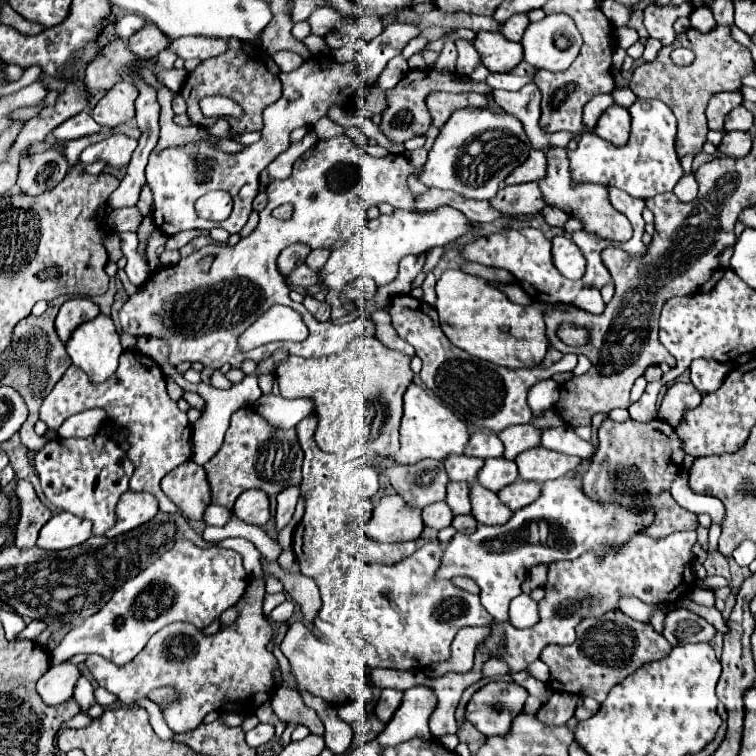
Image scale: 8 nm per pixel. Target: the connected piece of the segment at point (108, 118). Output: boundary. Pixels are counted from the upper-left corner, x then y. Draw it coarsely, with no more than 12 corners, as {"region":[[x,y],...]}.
{"region":[[117,82],[91,116],[107,128],[131,122],[137,88]]}

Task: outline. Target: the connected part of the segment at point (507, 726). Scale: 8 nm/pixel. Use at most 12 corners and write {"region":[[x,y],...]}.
{"region":[[489,682],[471,696],[465,720],[487,738],[505,736],[527,690]]}

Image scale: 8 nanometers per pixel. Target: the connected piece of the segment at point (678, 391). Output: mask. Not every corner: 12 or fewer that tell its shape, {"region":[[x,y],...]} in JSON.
{"region":[[675,382],[659,418],[677,426],[683,412],[701,404],[693,384]]}

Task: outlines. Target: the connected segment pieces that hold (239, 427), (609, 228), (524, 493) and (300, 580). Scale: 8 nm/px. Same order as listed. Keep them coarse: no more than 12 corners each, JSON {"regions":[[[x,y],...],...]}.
{"regions":[[[241,408],[203,466],[211,502],[299,486],[295,428]],[[549,148],[537,182],[545,204],[583,230],[627,242],[631,224],[607,188],[571,188],[565,148]],[[517,480],[497,492],[509,510],[535,502],[541,486]],[[263,562],[265,572],[283,582],[285,592],[299,604],[305,622],[313,624],[321,610],[315,580],[289,576],[277,562]]]}

